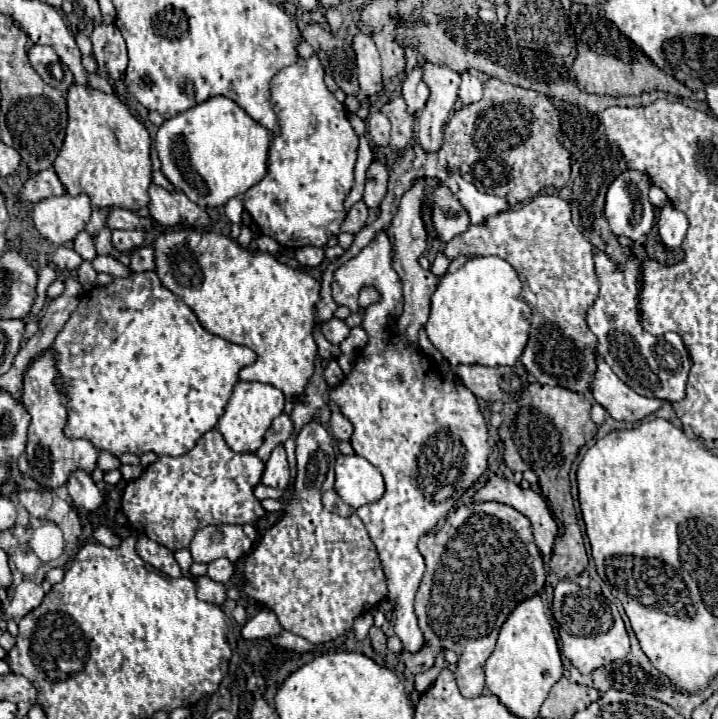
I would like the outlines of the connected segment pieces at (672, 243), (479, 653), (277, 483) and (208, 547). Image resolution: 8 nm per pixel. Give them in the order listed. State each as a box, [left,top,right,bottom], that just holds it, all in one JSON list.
[[658,204,688,248],[398,502,546,698],[262,446,290,490],[190,524,256,564]]

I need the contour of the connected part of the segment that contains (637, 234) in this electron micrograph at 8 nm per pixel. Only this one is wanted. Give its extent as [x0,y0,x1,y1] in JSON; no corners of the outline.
[604,170,654,240]

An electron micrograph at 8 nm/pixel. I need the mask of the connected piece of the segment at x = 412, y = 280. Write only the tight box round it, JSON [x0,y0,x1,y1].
[386,180,438,342]

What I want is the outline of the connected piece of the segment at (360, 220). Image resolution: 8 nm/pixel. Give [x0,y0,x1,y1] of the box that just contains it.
[340,202,368,234]

